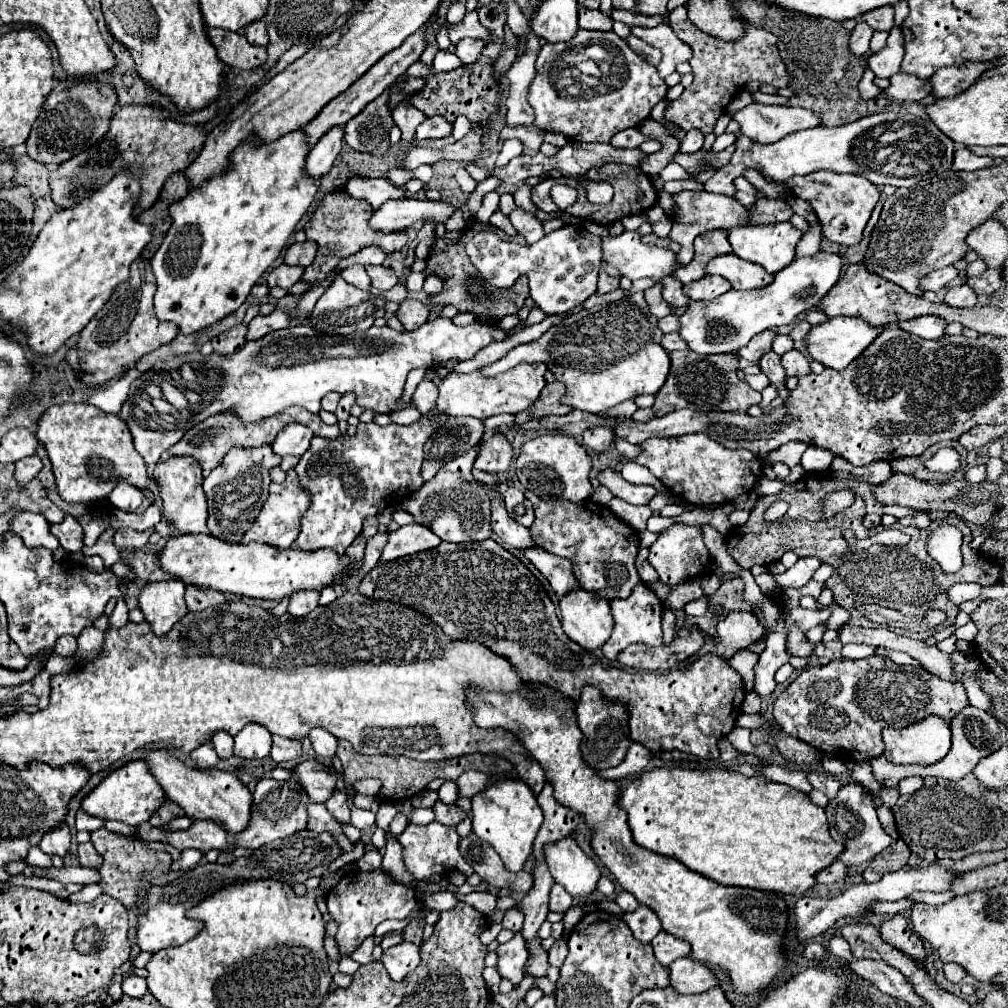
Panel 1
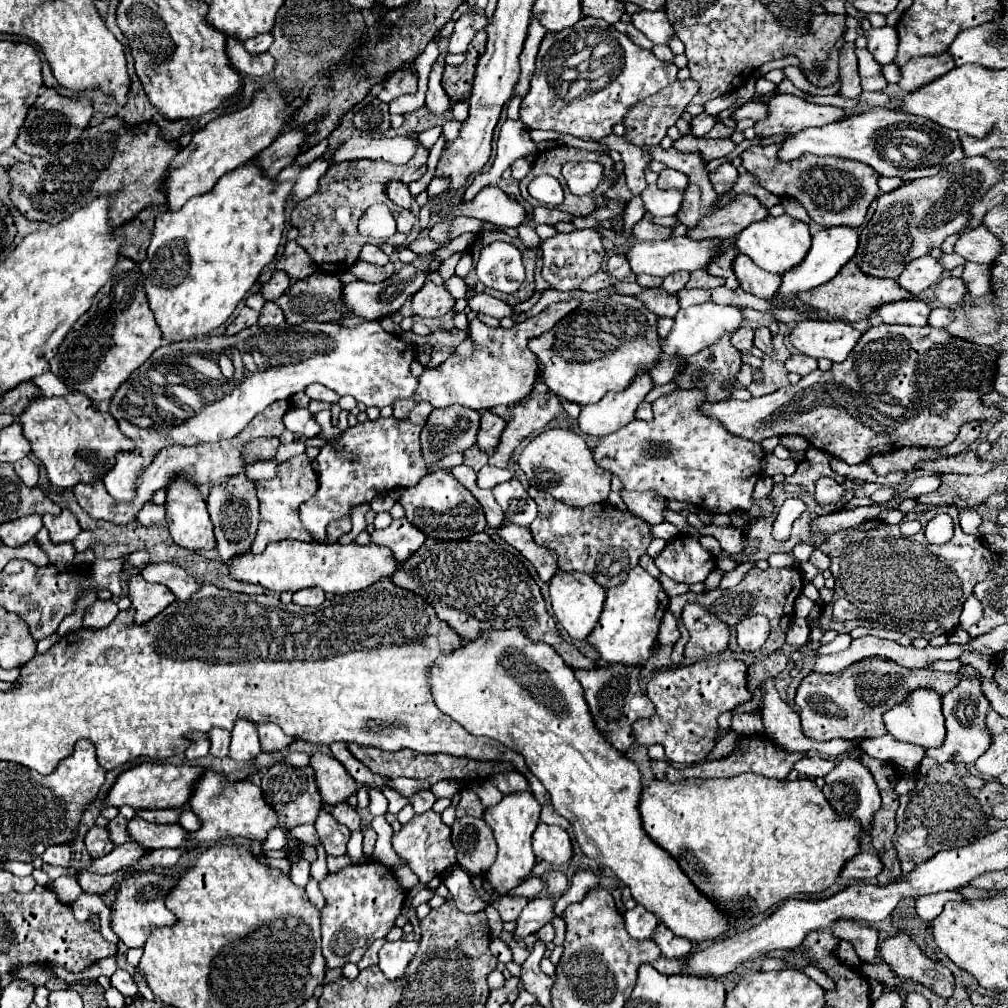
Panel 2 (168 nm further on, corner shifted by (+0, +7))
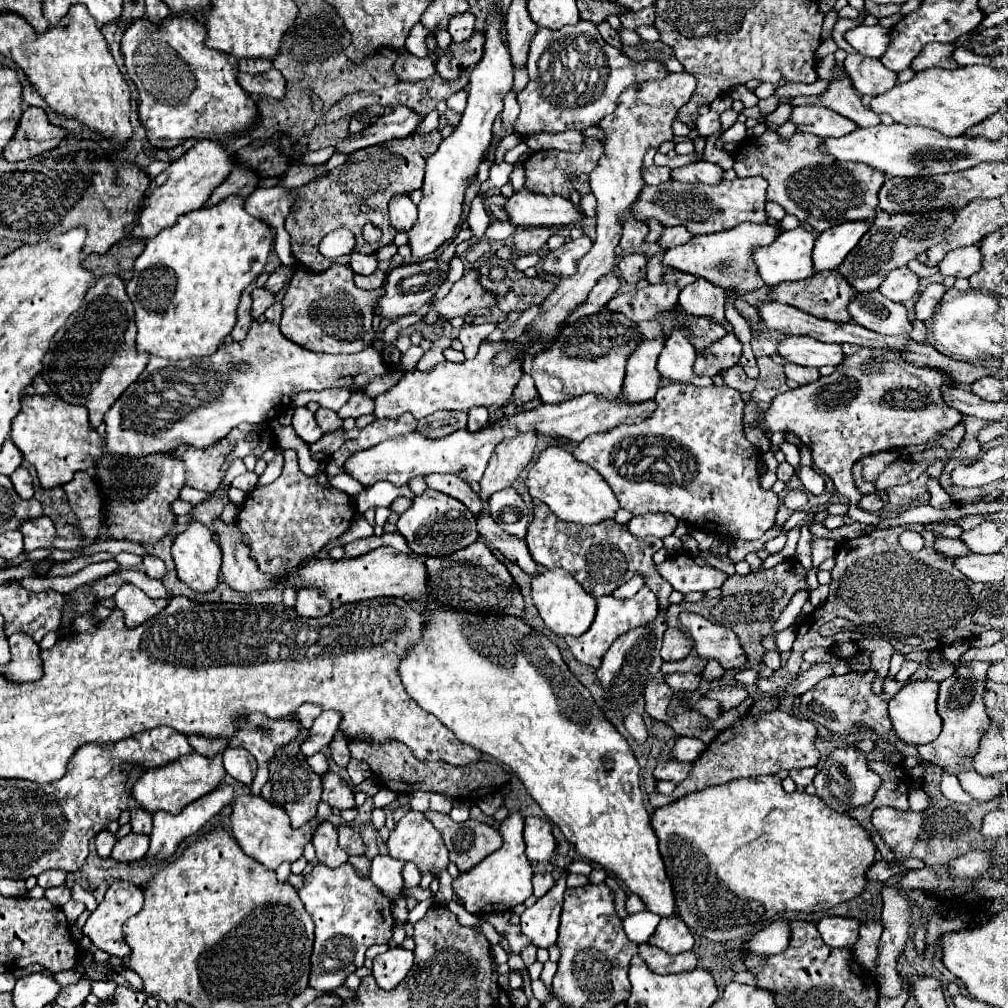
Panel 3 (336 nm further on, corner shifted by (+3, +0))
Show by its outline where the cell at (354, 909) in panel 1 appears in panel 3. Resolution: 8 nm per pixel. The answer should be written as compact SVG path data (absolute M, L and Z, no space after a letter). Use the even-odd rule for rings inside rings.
M349 863L329 869L315 865L305 885L299 889L307 913L315 923L315 949L311 955L309 987L315 991L333 991L341 987L347 975L363 967L365 951L371 945L383 945L391 939L393 915L391 901L369 879L357 877Z

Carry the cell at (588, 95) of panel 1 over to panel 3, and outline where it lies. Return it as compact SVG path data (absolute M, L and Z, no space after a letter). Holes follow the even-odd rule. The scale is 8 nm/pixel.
M589 21L565 25L557 31L539 29L529 47L529 83L517 97L521 113L517 117L515 131L523 137L541 131L583 131L591 125L597 125L599 119L615 111L615 99L619 99L627 85L635 81L657 79L663 69L665 67L655 61L633 63L617 47L605 43L595 23Z

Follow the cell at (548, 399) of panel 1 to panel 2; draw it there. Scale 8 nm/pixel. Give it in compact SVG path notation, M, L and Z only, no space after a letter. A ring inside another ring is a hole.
M540 392L530 396L526 402L520 402L510 410L510 420L506 430L502 432L502 440L494 454L488 458L490 466L506 468L510 454L514 448L536 430L542 430L552 418L556 418L560 412L564 412L560 400L556 394Z

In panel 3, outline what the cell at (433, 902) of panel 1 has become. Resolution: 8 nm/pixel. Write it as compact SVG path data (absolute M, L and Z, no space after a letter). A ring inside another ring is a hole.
M403 897L393 901L391 911L393 911L393 917L395 917L397 923L405 923L405 919L407 919L407 907L405 907L405 899Z

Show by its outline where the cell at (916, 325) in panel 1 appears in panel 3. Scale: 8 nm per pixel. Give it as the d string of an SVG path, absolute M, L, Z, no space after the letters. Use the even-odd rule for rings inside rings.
M879 291L857 293L847 307L851 321L881 335L903 335L911 333L911 321L907 309L901 303L885 299Z

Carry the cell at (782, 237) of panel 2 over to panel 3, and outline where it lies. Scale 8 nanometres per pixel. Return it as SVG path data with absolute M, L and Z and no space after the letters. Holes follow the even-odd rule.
M805 227L785 231L769 247L755 249L753 257L765 285L801 281L815 275L811 251L815 237Z

